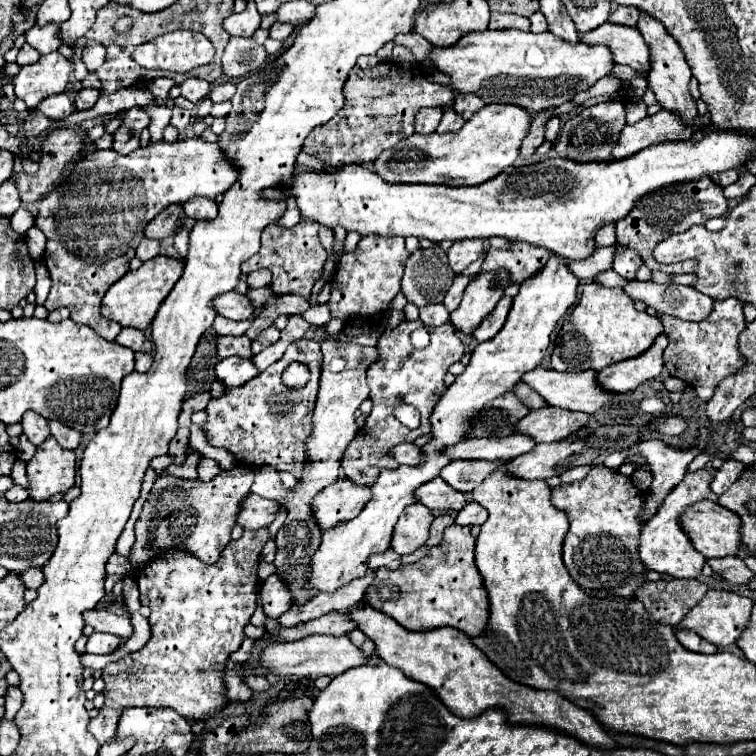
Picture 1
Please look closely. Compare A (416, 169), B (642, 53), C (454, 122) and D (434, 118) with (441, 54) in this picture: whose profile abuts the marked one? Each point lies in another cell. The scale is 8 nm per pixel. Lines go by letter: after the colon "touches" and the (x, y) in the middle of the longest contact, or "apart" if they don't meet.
A: touches (513, 103)
B: touches (601, 44)
C: apart
D: apart

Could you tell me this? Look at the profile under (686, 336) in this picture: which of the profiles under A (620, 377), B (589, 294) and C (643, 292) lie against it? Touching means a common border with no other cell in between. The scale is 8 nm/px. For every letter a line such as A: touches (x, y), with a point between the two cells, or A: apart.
A: touches (665, 348)
B: touches (661, 323)
C: touches (686, 319)

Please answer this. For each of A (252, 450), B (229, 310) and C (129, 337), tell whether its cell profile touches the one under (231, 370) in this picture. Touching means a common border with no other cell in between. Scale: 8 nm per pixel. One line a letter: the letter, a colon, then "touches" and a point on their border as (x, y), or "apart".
A: touches (244, 383)
B: apart
C: apart

